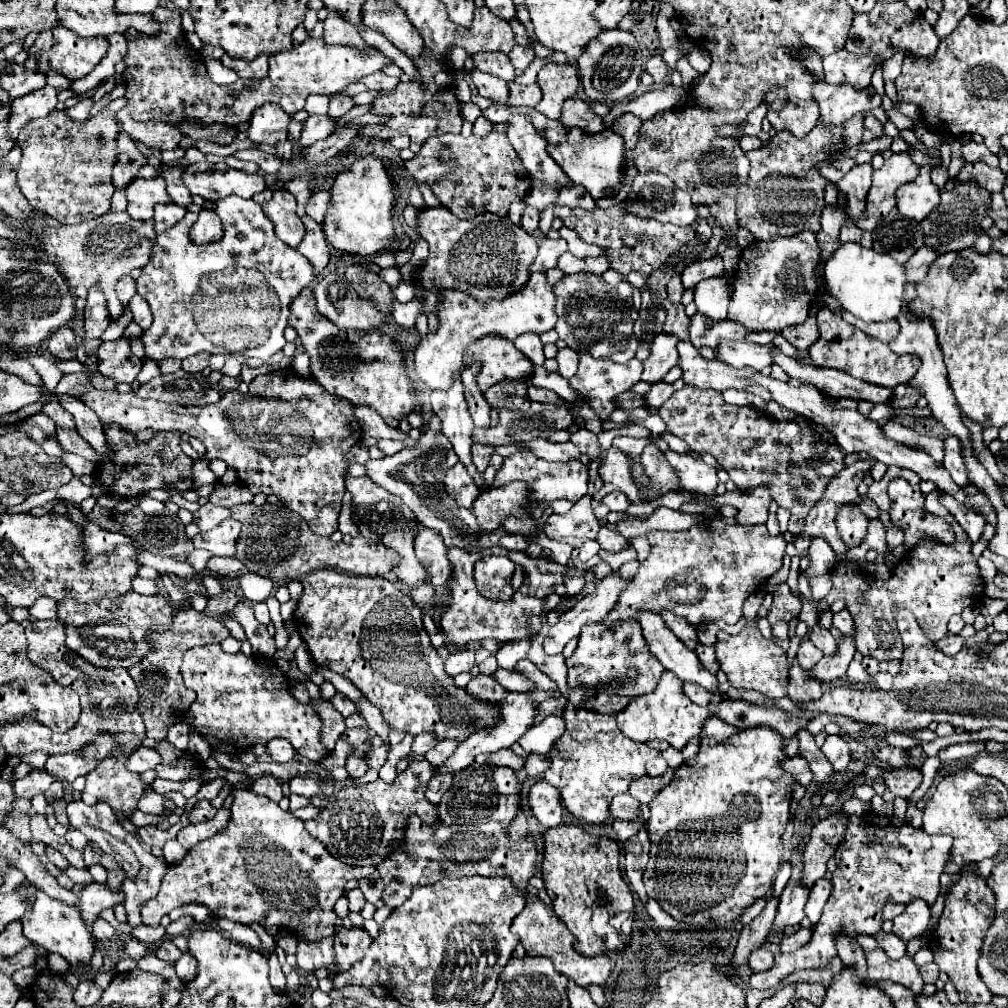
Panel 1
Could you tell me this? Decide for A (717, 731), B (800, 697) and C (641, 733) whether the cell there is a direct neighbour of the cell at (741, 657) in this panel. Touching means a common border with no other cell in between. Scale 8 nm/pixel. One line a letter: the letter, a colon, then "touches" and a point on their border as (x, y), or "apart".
A: apart
B: touches (788, 681)
C: apart

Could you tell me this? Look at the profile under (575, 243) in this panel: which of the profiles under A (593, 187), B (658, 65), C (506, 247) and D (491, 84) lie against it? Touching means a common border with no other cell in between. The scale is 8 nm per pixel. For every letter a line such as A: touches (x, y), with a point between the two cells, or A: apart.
A: apart
B: apart
C: apart
D: apart

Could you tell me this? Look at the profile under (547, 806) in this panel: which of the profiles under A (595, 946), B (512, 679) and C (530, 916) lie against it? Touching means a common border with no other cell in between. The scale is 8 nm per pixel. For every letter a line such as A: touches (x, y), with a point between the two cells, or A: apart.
A: touches (555, 827)
B: apart
C: apart

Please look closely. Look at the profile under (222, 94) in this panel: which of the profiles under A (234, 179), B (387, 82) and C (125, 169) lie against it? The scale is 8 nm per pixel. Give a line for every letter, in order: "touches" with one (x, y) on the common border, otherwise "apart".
A: apart
B: touches (361, 78)
C: touches (132, 139)

